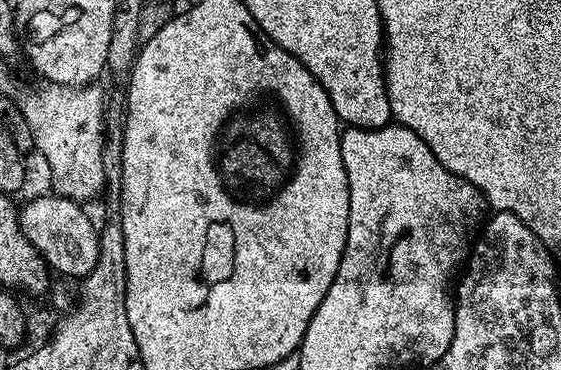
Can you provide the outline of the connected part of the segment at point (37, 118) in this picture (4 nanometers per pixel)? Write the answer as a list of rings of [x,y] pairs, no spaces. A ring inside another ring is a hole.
[[[45,81],[39,84],[20,99],[22,112],[34,134],[34,146],[49,162],[53,190],[79,205],[85,204],[85,199],[96,198],[106,183],[108,99],[102,96],[98,85],[62,87]]]

